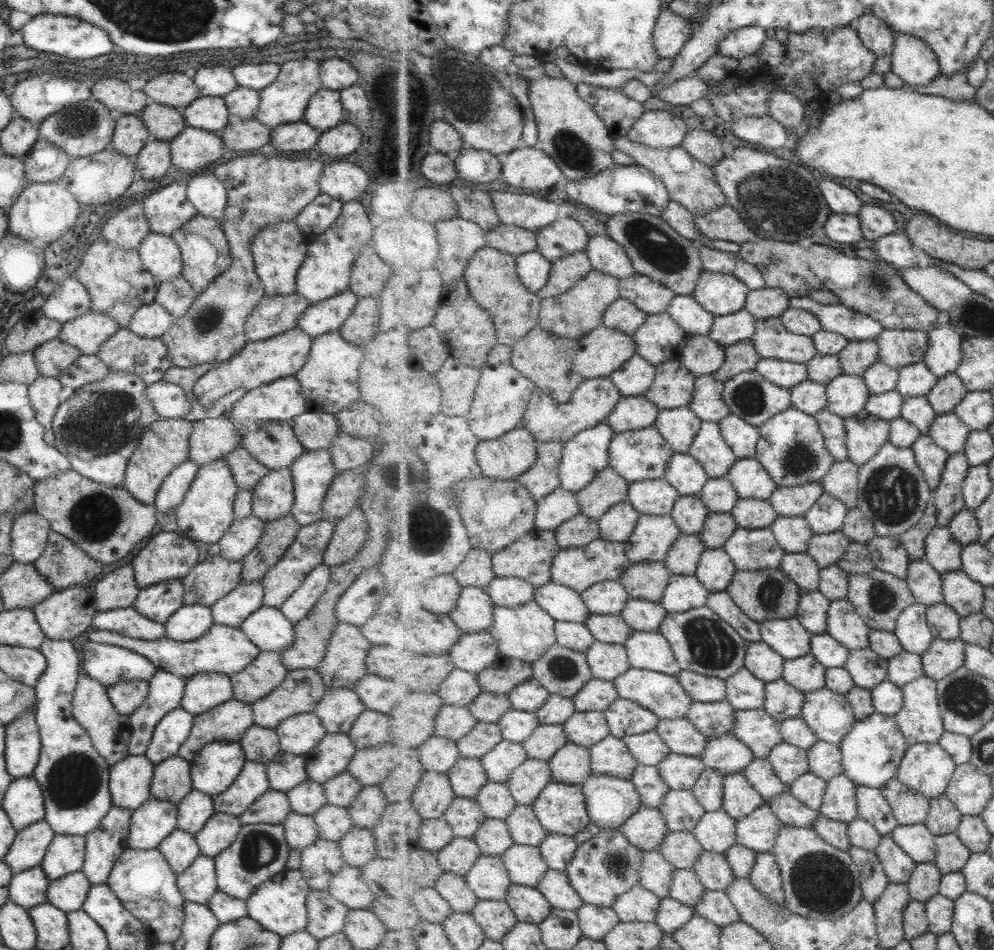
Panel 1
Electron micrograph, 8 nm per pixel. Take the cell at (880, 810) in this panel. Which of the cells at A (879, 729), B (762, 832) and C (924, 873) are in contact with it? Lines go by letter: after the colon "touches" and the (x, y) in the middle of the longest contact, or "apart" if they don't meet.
A: touches (868, 786)
B: apart
C: apart

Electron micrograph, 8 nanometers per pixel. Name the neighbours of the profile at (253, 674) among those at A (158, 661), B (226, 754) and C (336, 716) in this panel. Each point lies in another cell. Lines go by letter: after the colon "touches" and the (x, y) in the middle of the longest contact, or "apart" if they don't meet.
A: touches (245, 666)
B: apart
C: apart

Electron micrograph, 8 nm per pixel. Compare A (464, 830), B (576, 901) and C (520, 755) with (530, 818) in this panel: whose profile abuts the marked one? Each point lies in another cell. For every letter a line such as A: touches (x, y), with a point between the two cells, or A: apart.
A: apart
B: apart
C: apart

